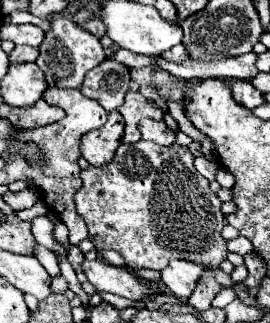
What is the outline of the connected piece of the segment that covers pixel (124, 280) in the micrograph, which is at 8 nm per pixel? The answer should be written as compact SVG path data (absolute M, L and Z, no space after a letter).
M100 258L92 260L92 262L84 262L82 268L84 268L90 284L98 292L112 292L112 294L118 294L132 302L148 300L158 294L156 290L152 290L148 286L148 282L136 278L136 274L132 270L112 266Z

